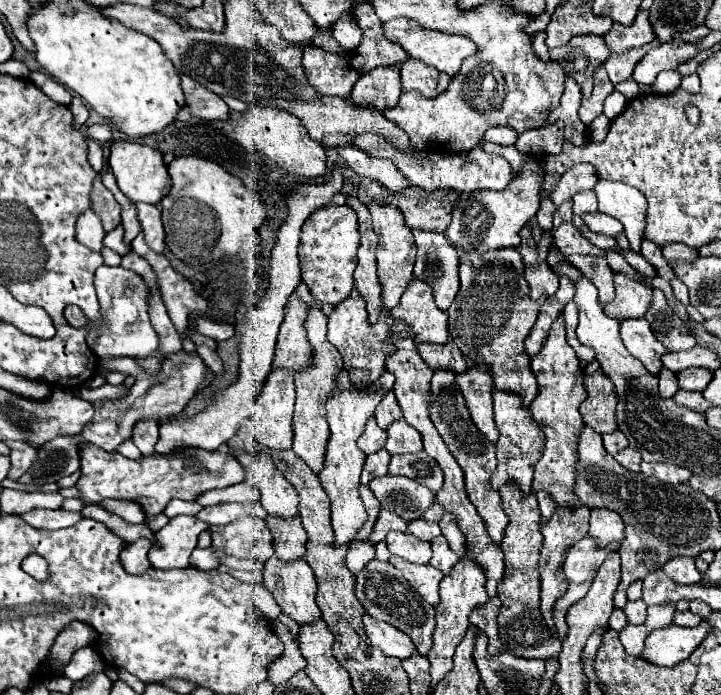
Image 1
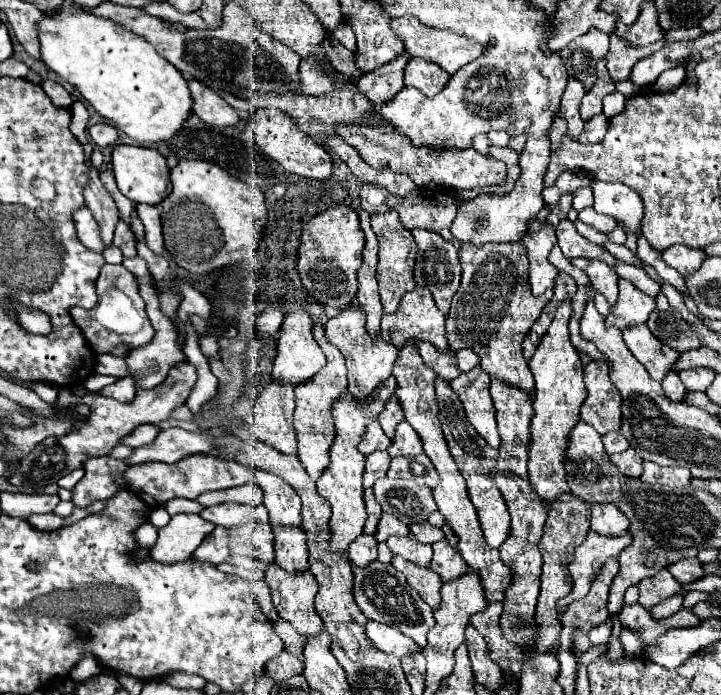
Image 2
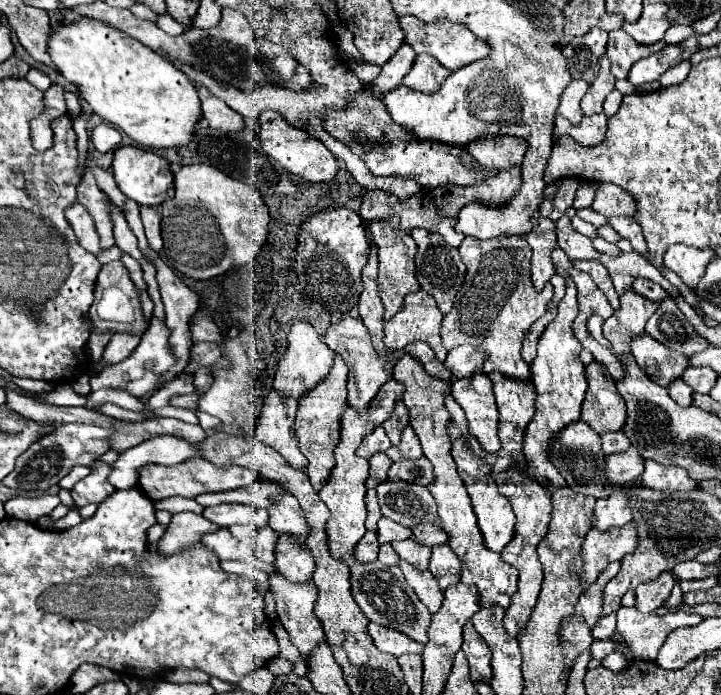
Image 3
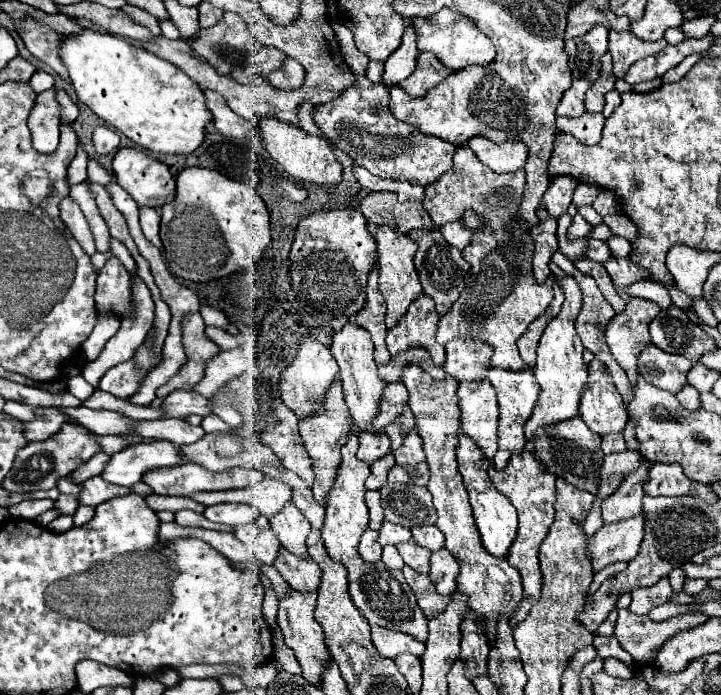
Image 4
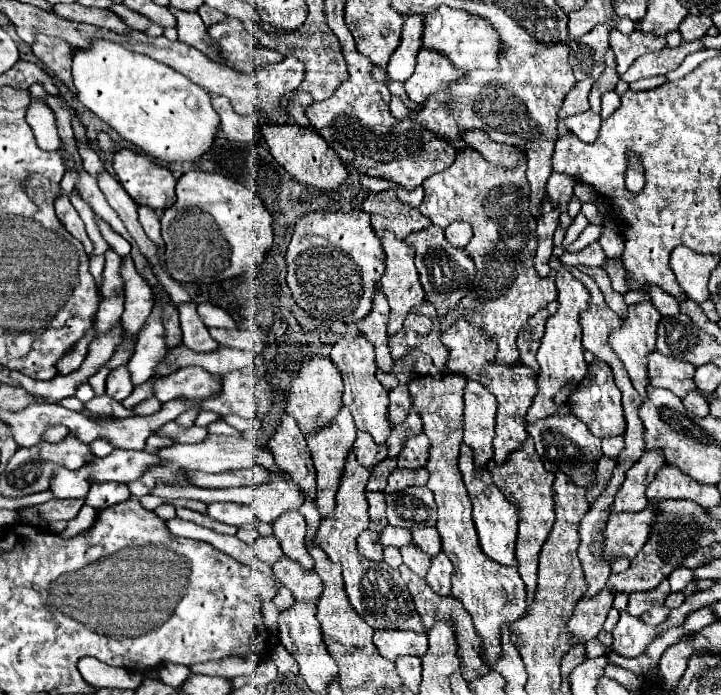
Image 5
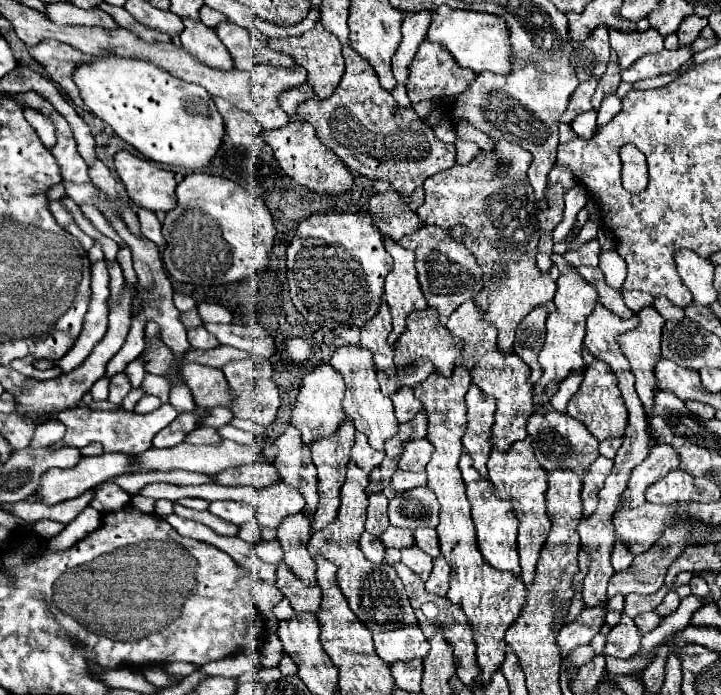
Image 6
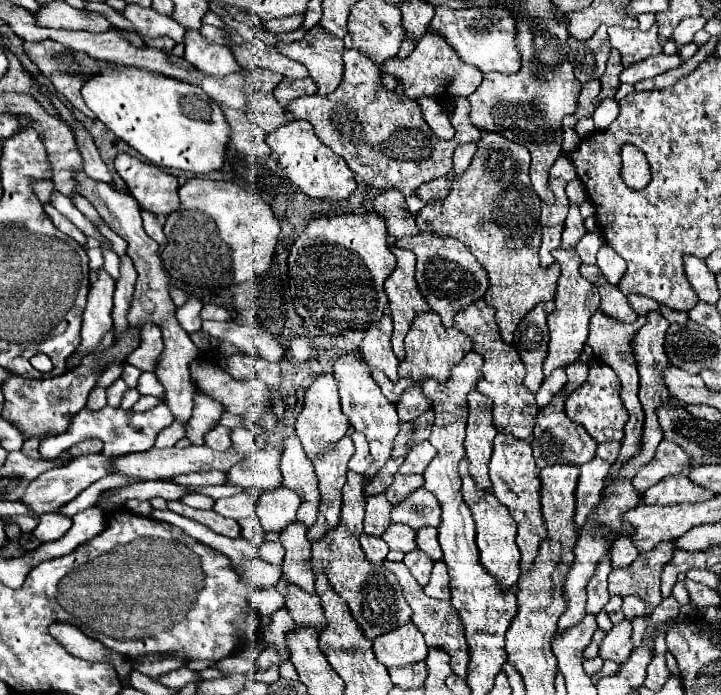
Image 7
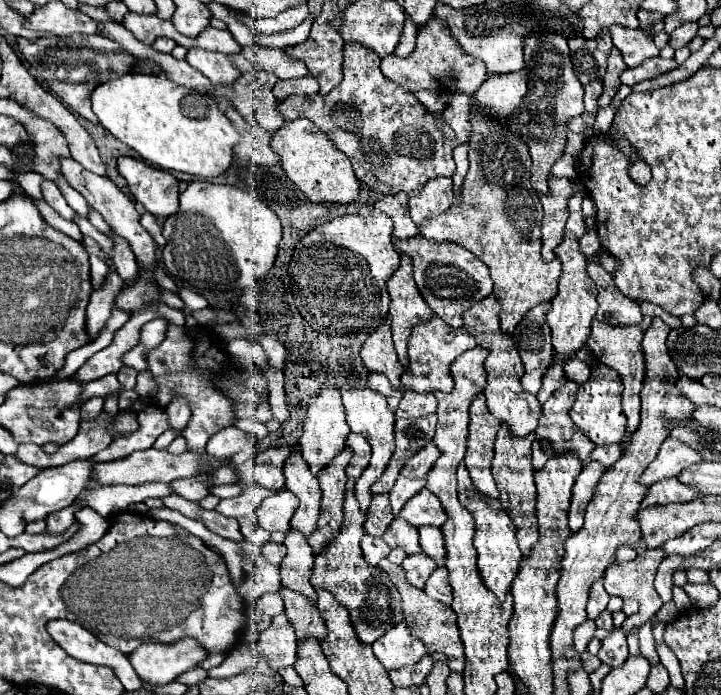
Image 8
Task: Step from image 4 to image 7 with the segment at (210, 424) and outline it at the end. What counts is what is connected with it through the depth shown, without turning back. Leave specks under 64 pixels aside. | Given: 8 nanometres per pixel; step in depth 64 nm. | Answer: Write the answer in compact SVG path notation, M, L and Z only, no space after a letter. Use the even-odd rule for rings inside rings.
M244 428L231 429L230 437L234 448L243 455L250 454L256 447L254 434Z

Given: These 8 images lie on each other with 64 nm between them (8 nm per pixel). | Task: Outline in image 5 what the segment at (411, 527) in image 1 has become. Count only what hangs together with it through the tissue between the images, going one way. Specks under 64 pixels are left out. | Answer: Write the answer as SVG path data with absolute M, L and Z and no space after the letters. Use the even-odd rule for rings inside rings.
M414 528L412 536L414 536L414 544L418 548L422 548L430 556L436 556L440 552L440 548L442 548L436 528Z

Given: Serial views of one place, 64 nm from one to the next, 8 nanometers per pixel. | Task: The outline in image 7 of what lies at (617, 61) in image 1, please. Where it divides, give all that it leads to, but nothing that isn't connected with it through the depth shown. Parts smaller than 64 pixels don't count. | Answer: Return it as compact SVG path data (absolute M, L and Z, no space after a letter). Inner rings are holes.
M610 26L608 36L610 36L612 48L616 48L622 54L622 64L626 68L662 52L662 46L658 44L658 38L656 38L658 26L652 26L648 32Z

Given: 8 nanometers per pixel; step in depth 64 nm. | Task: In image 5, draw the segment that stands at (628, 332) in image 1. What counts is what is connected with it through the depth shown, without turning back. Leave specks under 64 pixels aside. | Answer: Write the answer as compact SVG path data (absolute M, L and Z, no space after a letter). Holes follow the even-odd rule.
M652 352L648 356L648 372L650 372L650 386L666 388L680 398L684 398L692 390L698 390L694 384L696 368L670 356Z

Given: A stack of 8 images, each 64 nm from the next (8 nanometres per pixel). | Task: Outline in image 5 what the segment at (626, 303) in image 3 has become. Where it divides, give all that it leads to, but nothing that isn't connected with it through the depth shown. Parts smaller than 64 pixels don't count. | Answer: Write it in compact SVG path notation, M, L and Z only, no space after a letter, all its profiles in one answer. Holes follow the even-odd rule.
M642 302L642 304L634 304L634 306L628 306L628 316L624 318L624 324L622 328L614 330L610 334L610 344L614 348L614 352L618 354L618 358L624 362L630 378L632 378L632 384L634 388L638 390L638 394L644 398L646 396L646 388L650 384L650 376L648 376L648 354L652 354L656 350L656 328L658 328L658 322L660 322L660 312L654 308L652 302Z

